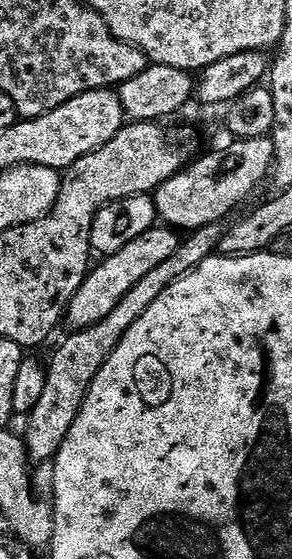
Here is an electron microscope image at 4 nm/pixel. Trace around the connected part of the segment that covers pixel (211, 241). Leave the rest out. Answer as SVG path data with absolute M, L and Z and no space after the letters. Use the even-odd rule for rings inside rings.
M218 223L194 229L190 234L184 235L180 239L177 251L167 261L161 262L161 266L155 267L150 274L145 274L141 282L135 283L133 290L129 290L129 294L125 294L125 298L121 298L121 302L117 302L115 309L106 318L101 318L97 326L72 331L67 334L71 336L60 342L59 349L52 354L47 364L45 390L41 393L37 406L33 406L29 414L25 443L27 455L32 461L54 461L55 455L61 450L61 442L65 442L65 434L69 434L69 426L73 426L89 394L89 386L93 386L93 378L97 378L101 366L105 366L113 350L117 350L129 326L133 326L133 322L137 322L137 318L141 318L141 314L145 314L145 310L149 310L149 306L153 306L153 302L157 302L157 298L161 298L161 294L165 294L165 290L169 290L173 282L201 266L205 258L216 255L224 231L224 225Z

